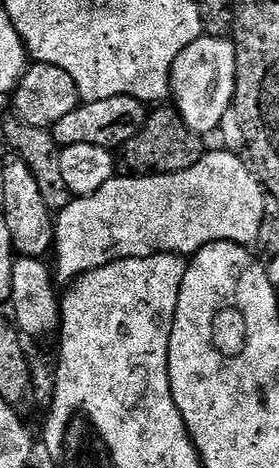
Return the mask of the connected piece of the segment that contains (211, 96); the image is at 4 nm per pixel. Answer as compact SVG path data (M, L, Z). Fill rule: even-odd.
M205 34L196 42L192 42L192 46L188 46L188 50L180 54L180 58L176 58L170 71L172 104L192 131L199 134L217 133L224 114L235 107L238 90L237 58L233 39Z

